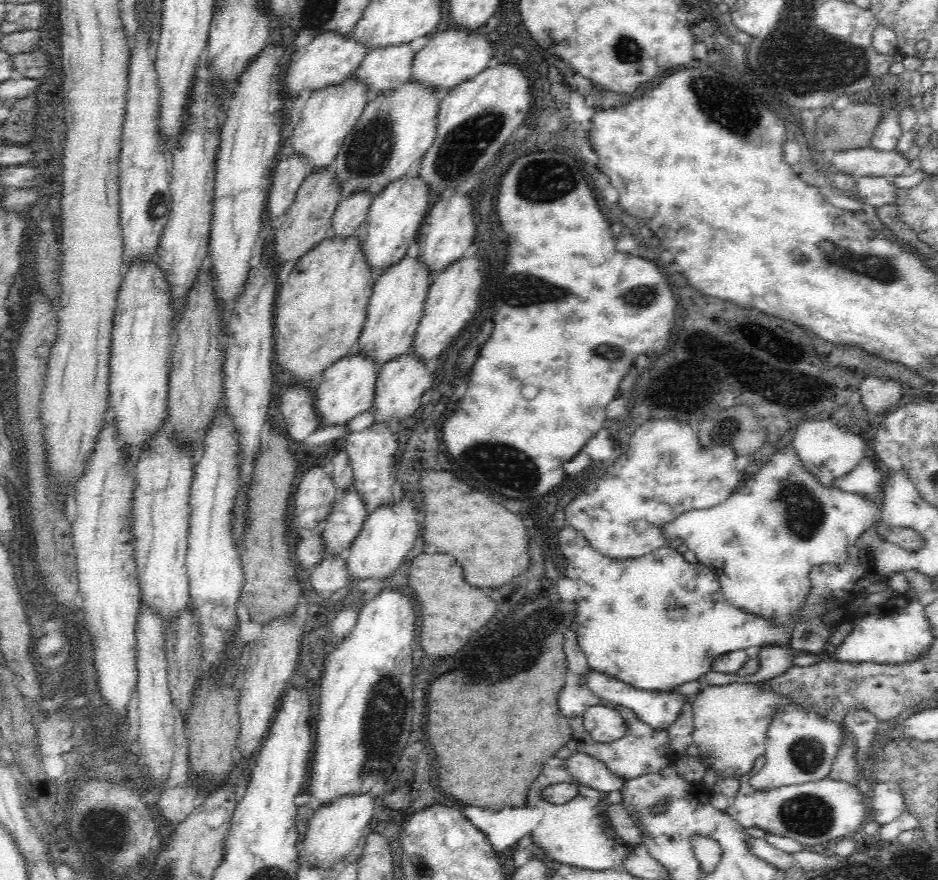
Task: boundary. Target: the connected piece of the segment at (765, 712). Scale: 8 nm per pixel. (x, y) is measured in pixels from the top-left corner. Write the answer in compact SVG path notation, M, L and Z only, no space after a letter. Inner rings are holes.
M761 682L708 686L692 704L692 743L698 747L699 755L695 757L700 766L705 771L714 770L720 780L740 780L746 776L754 768L754 762L768 750L768 728L776 710L790 704L789 698L776 695Z

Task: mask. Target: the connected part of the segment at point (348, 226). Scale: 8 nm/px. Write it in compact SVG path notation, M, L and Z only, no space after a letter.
M356 192L341 200L338 209L331 218L331 237L354 238L358 228L366 220L372 199L365 192Z

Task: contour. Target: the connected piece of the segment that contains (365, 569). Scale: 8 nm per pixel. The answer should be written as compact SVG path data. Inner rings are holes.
M402 499L397 505L390 502L388 506L382 506L367 515L360 535L345 555L345 567L349 580L384 582L392 578L408 552L412 550L414 540L418 538L418 530L420 530L420 524L416 520L416 510L410 500Z

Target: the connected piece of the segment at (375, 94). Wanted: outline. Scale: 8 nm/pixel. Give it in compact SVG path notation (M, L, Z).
M409 44L367 52L353 74L353 78L365 86L367 103L391 94L406 84L410 78L412 60L414 53Z

